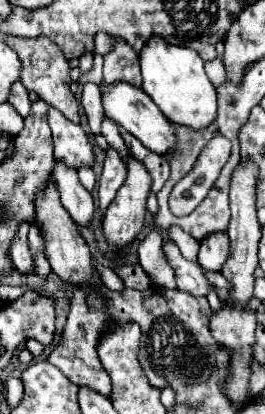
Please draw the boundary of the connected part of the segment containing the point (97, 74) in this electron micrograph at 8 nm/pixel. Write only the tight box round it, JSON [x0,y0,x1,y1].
[70,53,103,94]

